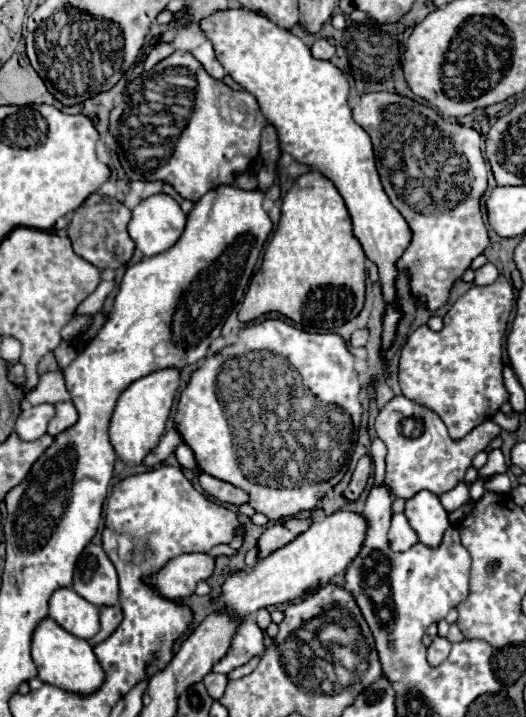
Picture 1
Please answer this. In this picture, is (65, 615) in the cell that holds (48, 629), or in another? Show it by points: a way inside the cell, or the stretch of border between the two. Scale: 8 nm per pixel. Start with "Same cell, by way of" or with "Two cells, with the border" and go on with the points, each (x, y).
Two cells, with the border (48, 617), (53, 618), (70, 634), (89, 641)

